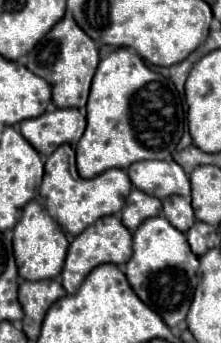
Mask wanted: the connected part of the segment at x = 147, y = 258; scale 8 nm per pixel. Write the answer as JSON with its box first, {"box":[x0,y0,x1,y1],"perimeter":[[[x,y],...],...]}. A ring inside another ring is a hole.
{"box":[126,215,198,327],"perimeter":[[[164,215],[146,219],[134,233],[134,255],[126,263],[126,277],[136,295],[152,307],[168,327],[176,327],[186,319],[198,285],[198,257],[190,251],[182,231],[170,225]]]}

